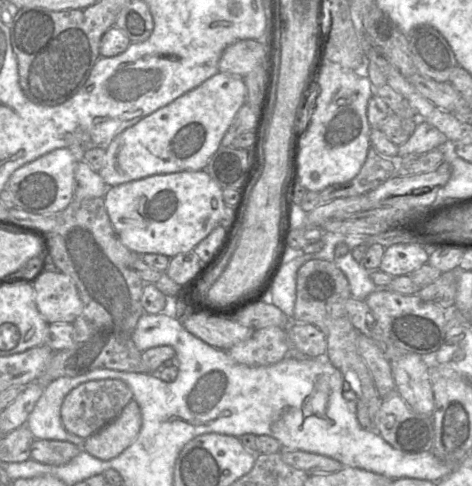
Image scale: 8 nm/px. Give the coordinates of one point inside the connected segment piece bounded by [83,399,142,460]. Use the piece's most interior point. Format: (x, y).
(109, 442)

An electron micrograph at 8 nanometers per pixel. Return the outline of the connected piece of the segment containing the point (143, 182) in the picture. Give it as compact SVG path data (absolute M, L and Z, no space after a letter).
M202 169L152 175L108 187L104 202L117 236L128 249L137 255L152 253L172 258L180 253L193 251L219 225L226 206L222 192L223 189Z

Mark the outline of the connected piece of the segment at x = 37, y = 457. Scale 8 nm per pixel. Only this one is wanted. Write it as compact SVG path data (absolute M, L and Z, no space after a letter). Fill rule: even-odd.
M35 439L30 457L39 463L60 466L68 463L82 449L68 441Z

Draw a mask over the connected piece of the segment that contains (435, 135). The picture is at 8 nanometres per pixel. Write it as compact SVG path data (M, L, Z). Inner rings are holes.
M419 120L411 137L398 146L398 158L431 151L447 140L447 137L436 127L425 120Z

